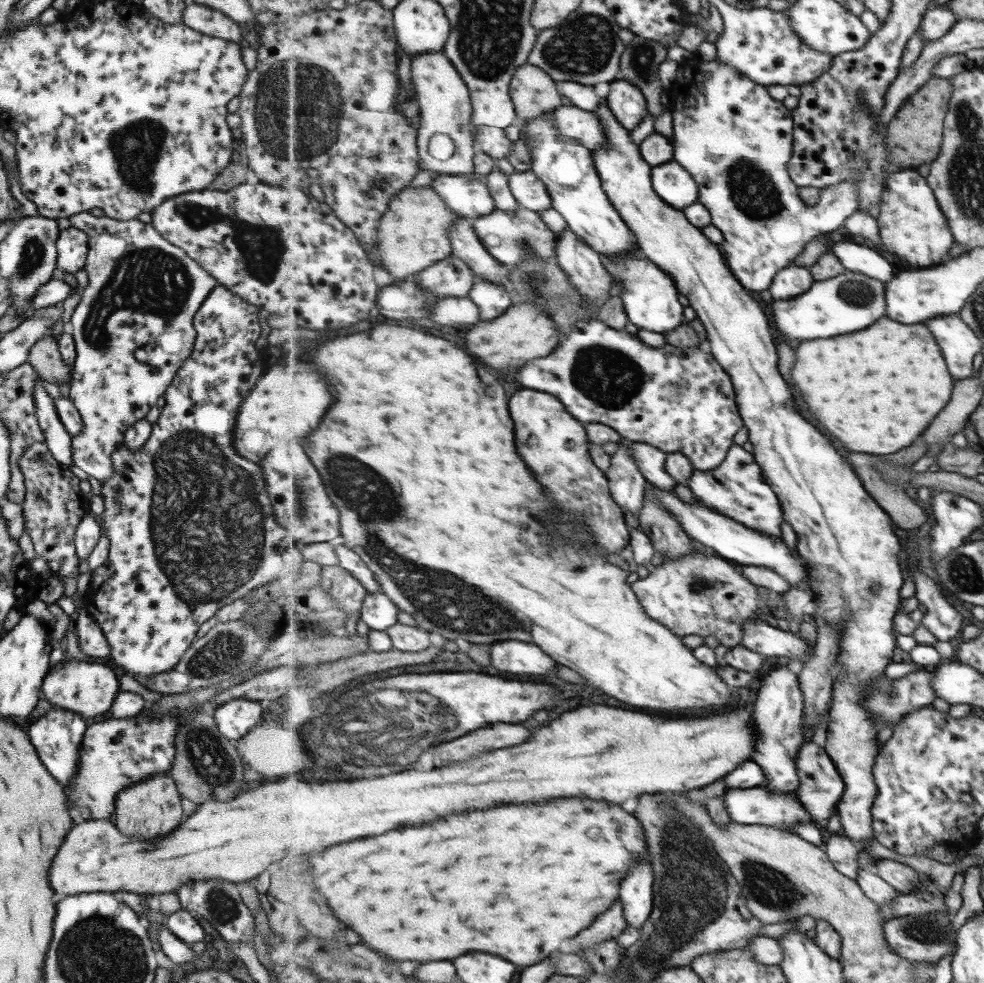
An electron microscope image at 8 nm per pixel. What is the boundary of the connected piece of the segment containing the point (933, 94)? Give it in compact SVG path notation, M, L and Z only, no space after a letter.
M934 75L897 111L897 116L889 124L886 136L889 154L888 176L909 168L915 169L925 162L933 162L939 156L944 141L944 124L950 111L951 92L954 91L951 86L950 79Z

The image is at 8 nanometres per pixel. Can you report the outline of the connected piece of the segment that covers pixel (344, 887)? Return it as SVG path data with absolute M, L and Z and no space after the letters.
M551 800L547 804L503 804L487 810L475 810L465 814L447 816L443 820L435 820L435 824L407 826L403 830L387 832L387 836L373 836L367 840L355 840L349 844L339 844L329 848L323 856L311 858L313 876L317 880L319 890L329 898L329 906L335 910L339 920L351 926L361 938L377 952L393 958L393 960L419 960L419 962L433 962L433 960L455 960L469 952L491 952L499 956L507 956L513 964L527 966L541 963L553 952L559 950L561 942L567 938L575 938L581 930L589 928L597 920L597 912L603 914L607 908L613 906L613 900L619 900L619 888L627 872L635 862L648 860L649 844L643 823L634 815L625 812L619 804L601 806L595 800Z

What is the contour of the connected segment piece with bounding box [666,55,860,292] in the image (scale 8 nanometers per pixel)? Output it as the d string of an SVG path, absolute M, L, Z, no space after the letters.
M693 55L692 57L688 58L687 60L684 60L680 67L678 68L679 72L677 72L677 78L673 80L672 84L668 87L666 87L667 92L670 93L671 100L671 110L674 117L674 132L673 132L673 143L674 143L674 149L675 149L675 158L674 161L676 161L678 164L681 164L683 168L687 170L687 172L690 172L694 179L698 181L699 190L700 190L700 197L699 202L703 203L712 214L712 225L717 226L719 230L723 232L725 240L721 244L721 250L724 253L724 256L726 257L726 261L731 267L731 270L735 273L735 276L738 277L740 281L742 281L743 286L749 291L753 290L753 292L765 292L765 290L769 290L771 284L774 283L774 278L781 272L784 268L790 267L794 264L794 260L798 258L799 255L802 254L803 251L806 250L806 246L813 240L818 239L819 236L823 236L825 234L829 234L833 232L834 230L837 230L841 228L841 226L846 224L847 218L849 218L852 214L855 214L859 210L860 206L860 200L858 199L858 174L859 171L856 172L856 178L848 178L847 180L844 180L841 184L836 184L835 186L830 186L829 188L822 189L822 196L820 198L820 201L816 205L807 205L806 201L802 199L800 196L800 189L798 184L795 184L795 181L790 176L790 170L789 170L789 163L791 161L791 158L794 156L794 129L795 129L795 122L794 122L794 113L792 110L789 110L785 104L783 104L782 101L777 101L771 97L771 93L769 88L765 87L765 85L756 83L755 81L752 81L748 76L745 76L744 74L741 74L739 71L736 70L735 67L732 67L731 65L728 65L727 63L722 63L721 59L713 59L711 61L703 61L702 59L698 58L696 55Z

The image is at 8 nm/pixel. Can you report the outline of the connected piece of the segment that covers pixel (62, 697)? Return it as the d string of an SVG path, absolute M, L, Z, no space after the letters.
M64 659L52 664L43 676L40 694L51 706L73 712L83 719L103 715L109 711L119 692L119 680L113 670L103 663L90 663L75 659Z

